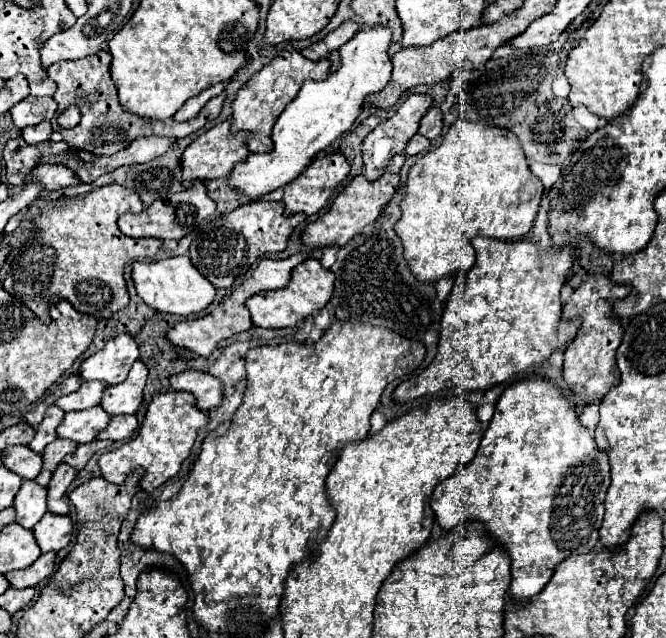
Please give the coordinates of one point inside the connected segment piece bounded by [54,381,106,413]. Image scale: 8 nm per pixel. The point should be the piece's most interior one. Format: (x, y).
(89, 395)

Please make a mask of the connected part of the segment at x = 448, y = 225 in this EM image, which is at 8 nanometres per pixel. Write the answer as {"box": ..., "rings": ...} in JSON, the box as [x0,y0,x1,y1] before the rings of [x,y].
{"box":[396,119,544,283],"rings":[[[458,119],[444,135],[440,147],[422,155],[408,173],[404,199],[400,201],[402,215],[396,223],[396,231],[404,243],[404,255],[410,269],[424,283],[436,283],[436,279],[442,279],[444,275],[468,271],[474,263],[474,247],[468,239],[476,235],[498,239],[524,237],[532,227],[542,193],[544,187],[530,171],[522,145],[512,131]]]}

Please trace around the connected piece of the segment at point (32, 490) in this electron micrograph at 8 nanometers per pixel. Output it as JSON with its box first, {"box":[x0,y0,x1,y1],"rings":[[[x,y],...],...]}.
{"box":[14,481,48,529],"rings":[[[22,481],[22,487],[14,499],[14,509],[16,509],[16,523],[22,525],[24,529],[32,529],[48,511],[46,489],[40,487],[36,481]]]}

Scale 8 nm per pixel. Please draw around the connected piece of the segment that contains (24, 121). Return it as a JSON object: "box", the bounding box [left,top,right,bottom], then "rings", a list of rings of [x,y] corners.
{"box":[10,97,56,129],"rings":[[[26,97],[24,101],[16,103],[12,109],[10,109],[10,115],[12,115],[12,123],[18,127],[18,129],[24,129],[28,125],[36,125],[44,119],[52,119],[54,113],[56,113],[56,103],[52,97]]]}

